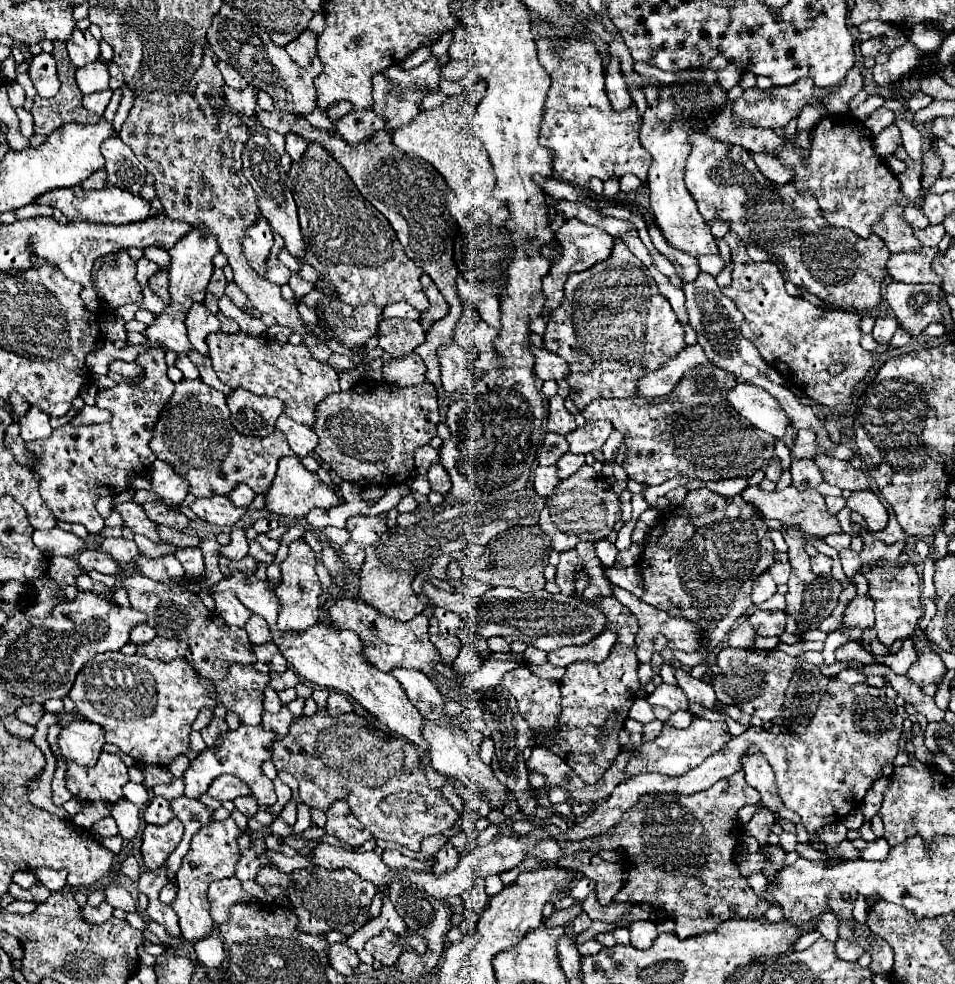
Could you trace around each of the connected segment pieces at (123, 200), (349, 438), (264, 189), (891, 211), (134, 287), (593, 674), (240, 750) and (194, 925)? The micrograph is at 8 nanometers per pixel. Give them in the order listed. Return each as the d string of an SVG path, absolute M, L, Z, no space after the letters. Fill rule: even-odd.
M106 184L100 190L84 190L82 186L48 190L46 194L40 194L36 198L36 204L44 204L44 206L50 206L54 210L60 210L70 222L86 220L86 222L122 226L122 224L140 222L140 220L150 218L150 202L146 202L140 196L134 196L134 194L130 194L130 192L126 192L126 190L118 188L118 186L112 186L112 184Z
M376 380L358 382L348 392L330 394L316 406L314 432L318 434L318 446L314 454L348 482L376 482L382 486L406 484L414 472L414 450L436 436L438 422L438 392L432 384L398 388Z
M254 132L242 152L242 172L244 176L250 180L252 188L256 190L256 198L258 198L258 208L260 214L270 222L272 230L276 234L280 234L286 242L286 248L292 256L300 258L304 254L304 240L300 234L300 226L298 226L298 216L296 216L296 204L292 198L290 188L286 186L286 172L280 166L280 154L276 152L276 148L270 144L270 140L266 138L266 134L262 132Z
M892 204L872 228L884 240L892 254L920 248L912 226L904 220L904 208L900 204Z
M118 252L116 258L107 262L93 276L94 289L106 304L106 309L109 305L122 306L128 302L140 302L142 300L142 288L136 280L136 264L134 260L126 254L126 252Z
M606 598L606 606L598 606L610 620L610 630L614 630L618 638L618 646L614 646L614 654L608 656L606 662L592 664L592 662L576 662L566 668L566 674L560 678L560 692L562 692L562 714L558 720L558 734L550 740L542 738L532 738L532 746L546 746L554 750L568 766L572 766L574 772L586 782L594 784L602 780L602 774L606 768L614 762L614 758L620 752L620 744L616 740L618 730L622 724L610 724L608 716L614 710L620 710L624 716L628 714L630 706L636 700L636 692L640 688L640 678L638 678L638 656L636 656L636 646L634 638L638 632L638 622L634 614L628 612L626 606L622 606L616 598ZM602 728L608 728L608 742L606 746L600 746L596 742L596 736L602 734Z
M240 724L238 730L228 730L220 736L220 742L212 748L206 748L204 752L200 752L192 762L190 762L190 768L184 772L184 782L186 782L186 796L188 798L198 798L202 796L210 782L216 780L218 776L224 776L224 774L232 774L236 778L240 778L252 792L252 798L256 798L256 802L260 806L270 806L276 802L276 794L274 794L274 786L272 786L272 780L264 776L260 764L264 760L270 760L272 756L272 744L274 744L274 736L276 732L272 730L264 730L262 724L258 726L246 726L246 724Z
M226 818L222 822L210 822L208 826L202 826L198 834L194 834L190 852L182 860L182 866L176 874L176 884L178 884L178 894L176 900L172 902L174 912L178 914L182 934L188 942L198 942L200 938L206 938L214 930L214 922L208 916L210 912L210 900L208 900L208 886L216 880L224 880L236 874L236 864L240 860L240 848L238 848L238 838L242 834L252 834L252 830L240 830L232 818Z

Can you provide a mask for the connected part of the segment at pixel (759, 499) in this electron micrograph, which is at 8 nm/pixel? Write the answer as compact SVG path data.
M792 484L786 486L786 488L780 488L780 490L762 490L760 486L746 486L744 492L742 492L742 498L746 502L752 502L762 514L764 518L774 518L774 520L780 520L784 524L790 524L790 522L798 522L798 526L802 526L802 532L808 534L808 536L828 536L828 534L836 534L836 532L842 532L836 516L830 516L826 514L826 508L824 508L824 498L816 492L816 490L796 490Z

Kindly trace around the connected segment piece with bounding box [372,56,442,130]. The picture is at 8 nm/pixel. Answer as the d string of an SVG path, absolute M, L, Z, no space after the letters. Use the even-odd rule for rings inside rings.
M430 56L424 64L420 64L418 68L412 70L404 70L402 66L390 66L388 70L376 72L372 76L372 86L374 86L374 112L382 114L388 122L390 128L400 128L404 124L408 124L420 110L418 110L418 102L430 94L438 90L438 82L442 76L442 66L440 60L436 56Z

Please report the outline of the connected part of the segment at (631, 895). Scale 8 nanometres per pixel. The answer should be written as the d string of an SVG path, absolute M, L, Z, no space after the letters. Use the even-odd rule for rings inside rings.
M742 772L698 794L650 794L650 798L642 798L610 834L596 838L608 850L622 850L626 854L628 880L614 900L628 904L648 902L668 912L678 924L686 918L764 916L770 902L754 894L734 862L741 830L736 812L760 800L760 794L746 784Z

